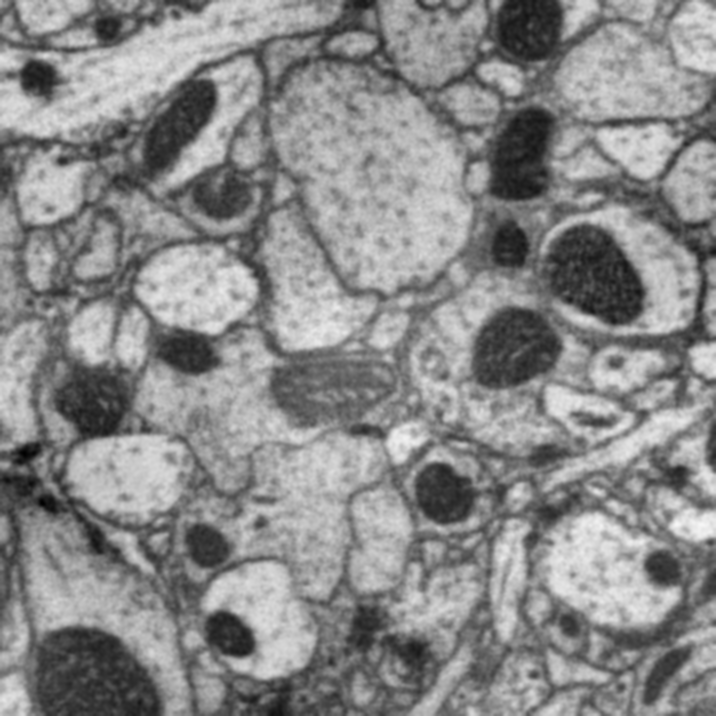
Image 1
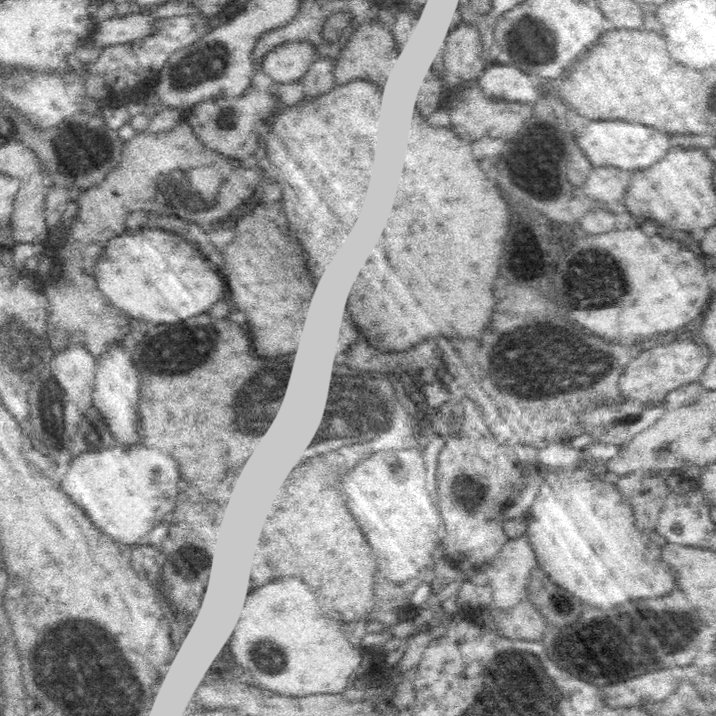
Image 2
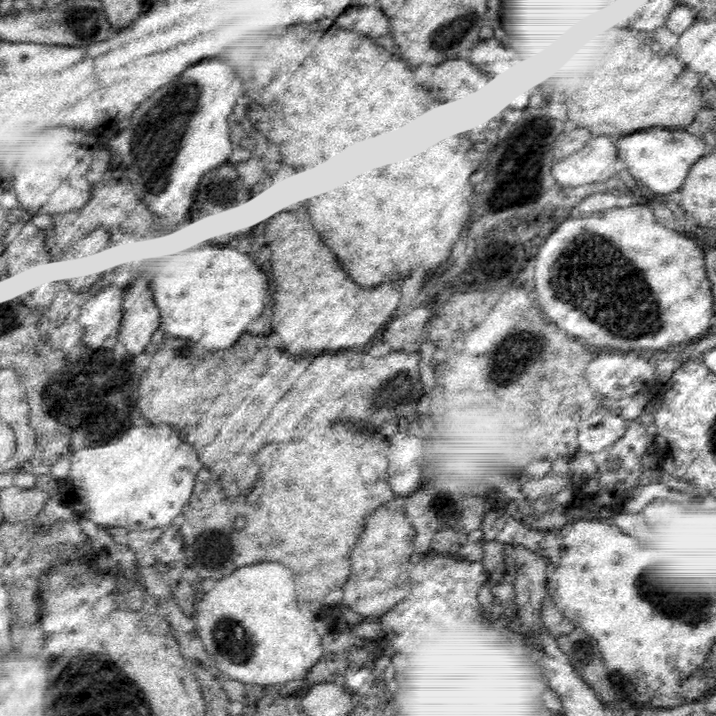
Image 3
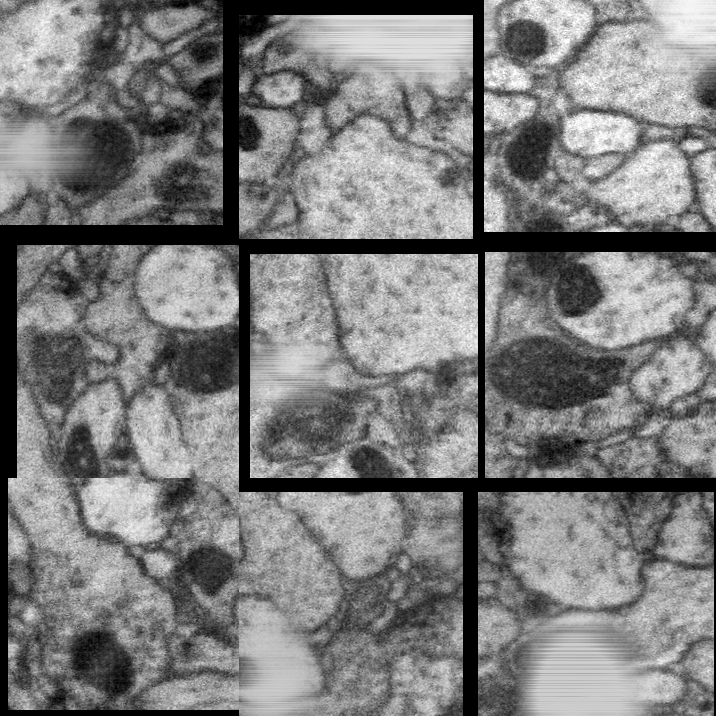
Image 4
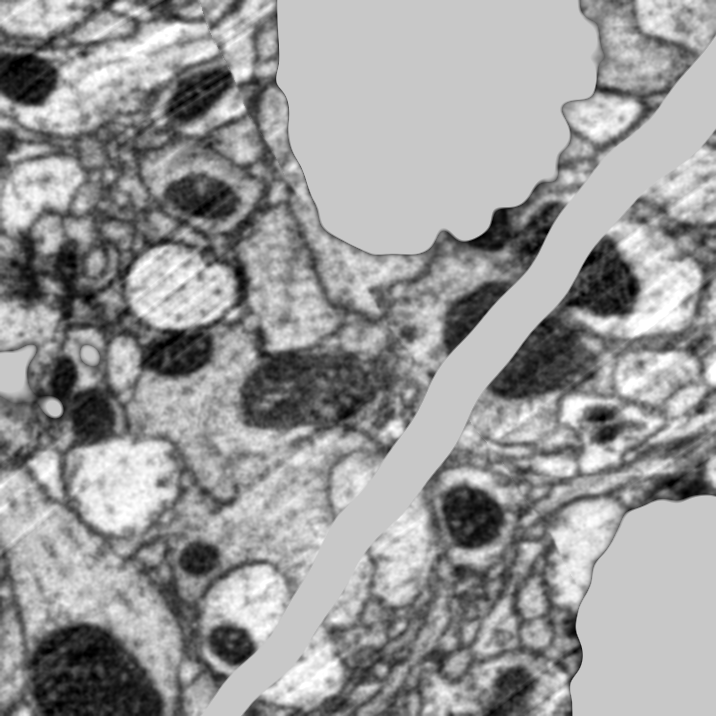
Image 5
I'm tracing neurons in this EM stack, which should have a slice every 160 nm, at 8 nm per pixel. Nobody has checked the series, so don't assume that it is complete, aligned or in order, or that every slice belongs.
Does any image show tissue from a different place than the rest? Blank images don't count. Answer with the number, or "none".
none

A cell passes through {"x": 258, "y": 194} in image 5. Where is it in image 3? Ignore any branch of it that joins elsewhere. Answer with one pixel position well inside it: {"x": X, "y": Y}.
{"x": 221, "y": 198}

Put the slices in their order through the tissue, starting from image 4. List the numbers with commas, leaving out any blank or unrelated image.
4, 2, 5, 1, 3

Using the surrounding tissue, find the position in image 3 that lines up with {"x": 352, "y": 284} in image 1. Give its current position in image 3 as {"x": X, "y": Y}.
{"x": 356, "y": 292}

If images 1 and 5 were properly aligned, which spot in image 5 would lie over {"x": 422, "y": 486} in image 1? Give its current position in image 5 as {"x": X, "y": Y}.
{"x": 445, "y": 511}

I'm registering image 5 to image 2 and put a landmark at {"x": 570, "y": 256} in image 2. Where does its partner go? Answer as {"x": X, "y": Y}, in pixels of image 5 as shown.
{"x": 528, "y": 223}

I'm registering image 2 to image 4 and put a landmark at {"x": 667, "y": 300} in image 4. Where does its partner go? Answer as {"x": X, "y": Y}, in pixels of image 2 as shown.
{"x": 677, "y": 294}

